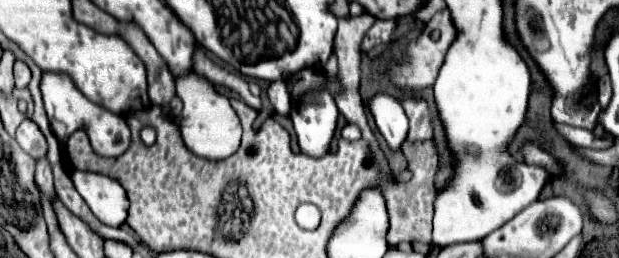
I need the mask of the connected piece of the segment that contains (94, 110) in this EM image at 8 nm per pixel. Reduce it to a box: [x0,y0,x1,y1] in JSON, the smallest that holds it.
[41,71,129,157]

